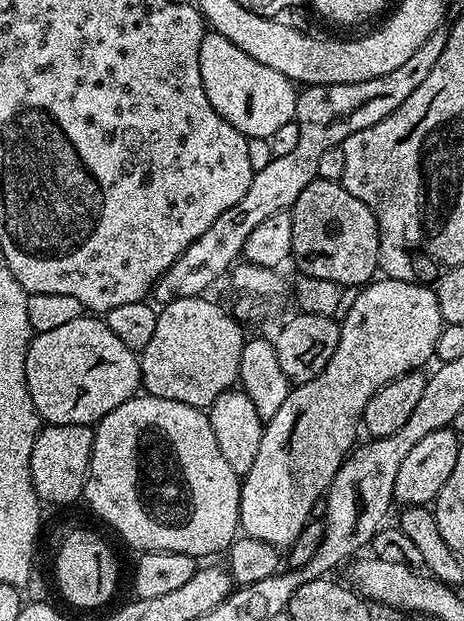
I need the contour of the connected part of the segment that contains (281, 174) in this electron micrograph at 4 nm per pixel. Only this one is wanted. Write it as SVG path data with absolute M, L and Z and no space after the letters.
M447 27L436 28L434 34L430 34L430 38L426 38L426 42L422 42L422 46L418 46L418 50L414 50L414 58L406 58L406 62L402 62L402 66L397 66L395 70L390 70L390 74L382 74L378 78L370 78L366 82L310 84L301 87L296 98L294 123L298 126L298 143L294 145L294 150L289 150L281 156L273 156L267 166L253 172L250 190L246 190L246 194L242 194L242 202L234 202L234 206L230 206L230 210L224 211L207 228L206 234L202 234L202 238L194 241L176 259L174 266L170 266L159 276L154 285L154 296L157 296L160 302L190 298L207 293L209 291L207 288L215 280L220 280L223 276L225 279L237 261L243 257L246 238L250 238L250 233L273 214L291 210L294 202L298 202L298 194L302 194L302 190L306 190L306 186L310 186L310 182L318 179L316 171L318 162L322 158L322 150L339 148L346 138L350 138L350 134L358 134L358 130L366 130L366 126L374 126L374 122L382 122L382 118L386 118L386 114L394 114L394 110L398 110L398 106L402 106L402 102L406 102L406 98L410 98L410 94L414 94L414 90L418 90L418 86L422 86L422 82L426 82L426 77L430 75L430 70L434 70L434 65L438 62L442 50L446 50L447 37Z

